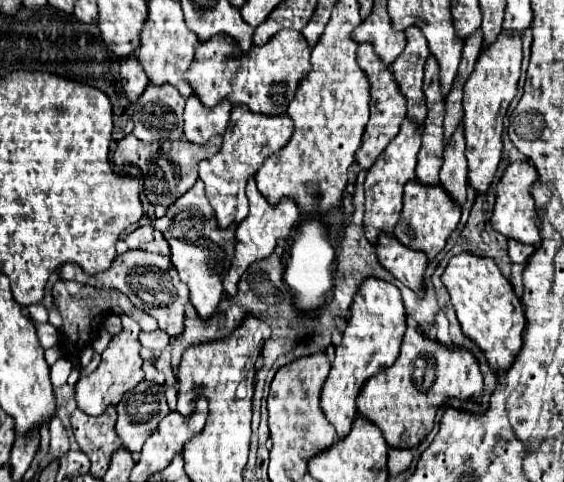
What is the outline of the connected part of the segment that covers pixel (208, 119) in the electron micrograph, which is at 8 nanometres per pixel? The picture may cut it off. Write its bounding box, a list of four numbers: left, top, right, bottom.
[185,93,231,143]

